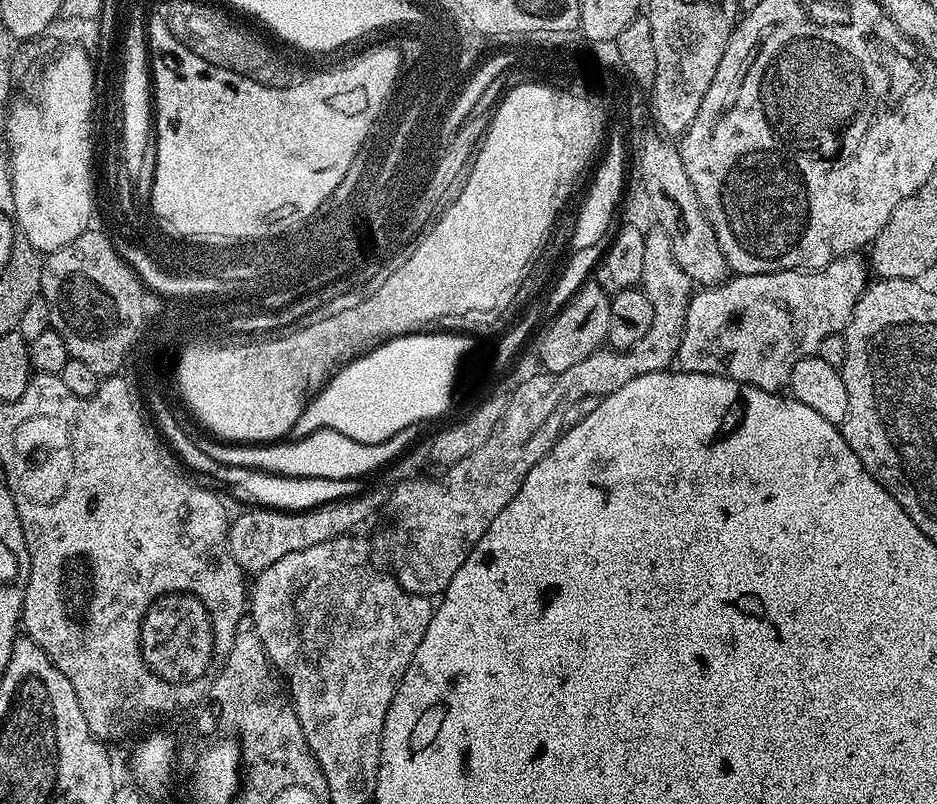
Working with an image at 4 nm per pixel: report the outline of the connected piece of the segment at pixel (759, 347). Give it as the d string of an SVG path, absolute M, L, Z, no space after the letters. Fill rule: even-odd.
M853 254L850 256L837 256L830 261L825 268L815 270L793 270L791 272L767 272L766 274L750 274L742 276L733 275L722 284L715 284L713 288L700 288L699 291L688 300L686 310L686 322L680 335L680 345L676 355L676 364L681 372L693 372L694 374L714 374L715 376L729 376L731 380L737 380L750 386L758 386L767 392L779 393L789 387L792 379L792 371L799 360L804 360L807 356L815 356L818 345L822 343L822 338L830 338L830 334L835 332L843 333L844 327L850 322L854 306L860 301L860 296L870 280L870 268L863 255Z

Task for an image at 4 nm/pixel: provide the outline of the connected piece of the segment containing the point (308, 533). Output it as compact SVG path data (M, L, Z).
M386 487L361 491L354 496L345 496L343 500L335 500L320 508L311 508L309 512L277 512L275 508L249 507L236 521L226 528L228 549L245 574L257 574L266 570L266 566L274 566L278 558L286 558L286 554L294 554L294 550L302 550L306 546L314 546L317 542L333 540L336 536L346 536L357 531L363 520L368 520L380 507L387 505L390 492Z

